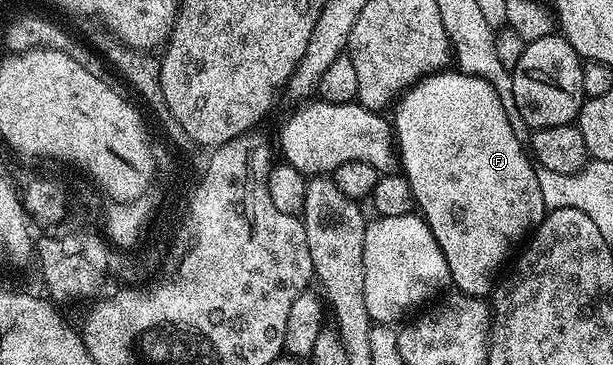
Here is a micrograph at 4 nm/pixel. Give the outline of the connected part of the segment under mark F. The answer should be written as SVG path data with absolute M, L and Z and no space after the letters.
M442 71L433 73L429 77L422 77L405 90L392 106L391 130L395 138L395 153L399 158L400 172L409 181L416 208L419 210L420 216L424 217L425 222L431 227L431 231L443 251L449 268L452 288L457 288L454 290L466 297L485 299L490 296L495 285L495 280L493 281L493 277L489 273L495 272L504 263L505 256L512 251L513 245L520 246L532 234L533 230L541 224L541 220L545 218L547 210L543 203L543 195L539 191L538 170L535 168L522 138L517 137L515 131L511 131L511 123L507 123L507 114L503 112L503 103L499 103L499 95L495 95L495 87L491 87L491 83L487 83L483 79L460 71L449 72Z

